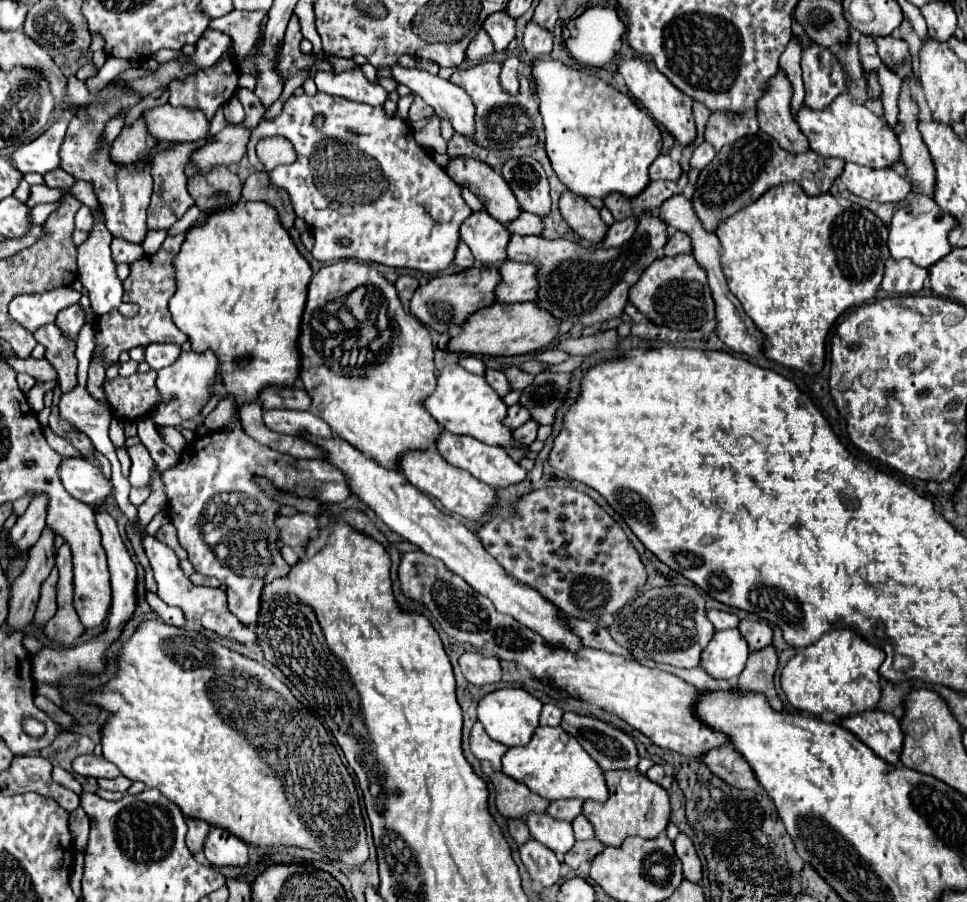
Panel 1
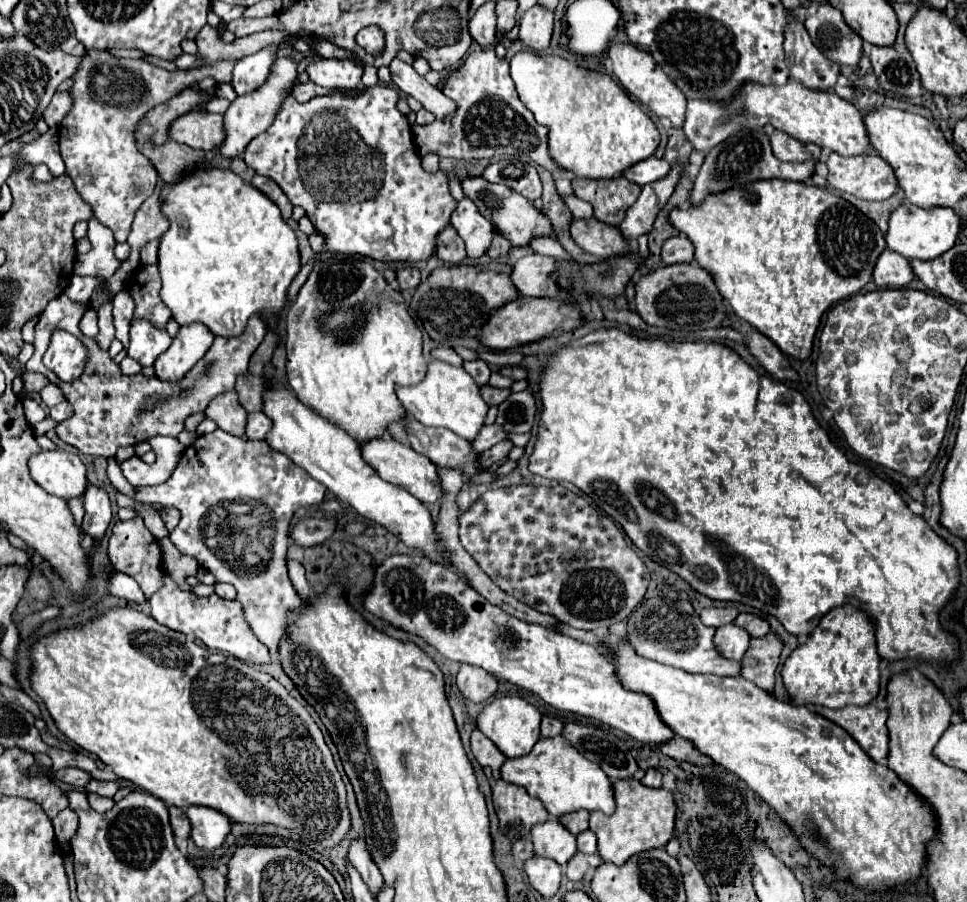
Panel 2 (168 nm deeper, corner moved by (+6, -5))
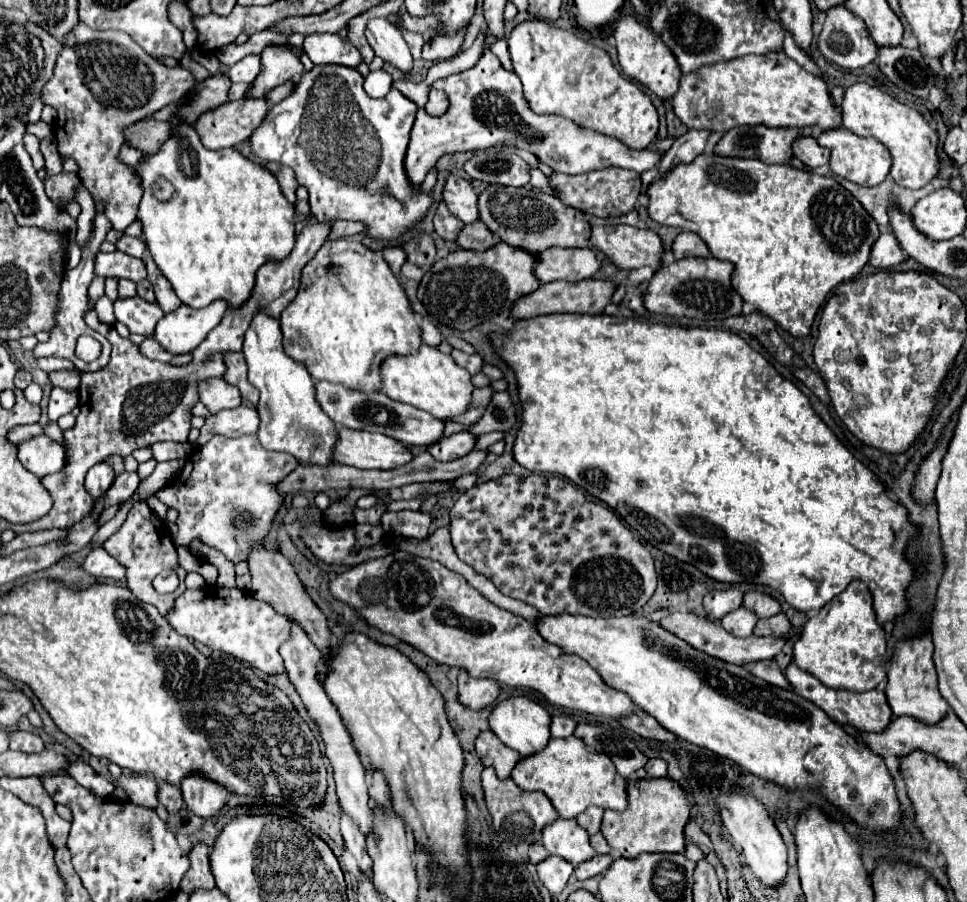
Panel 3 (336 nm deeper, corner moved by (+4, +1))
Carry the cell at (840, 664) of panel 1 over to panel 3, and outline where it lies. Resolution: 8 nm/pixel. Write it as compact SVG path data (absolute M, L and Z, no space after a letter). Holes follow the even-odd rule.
M861 580L847 586L845 592L829 600L817 614L813 614L799 640L793 646L793 660L799 668L811 672L829 688L845 688L853 692L873 690L887 676L885 630L873 612L873 596Z

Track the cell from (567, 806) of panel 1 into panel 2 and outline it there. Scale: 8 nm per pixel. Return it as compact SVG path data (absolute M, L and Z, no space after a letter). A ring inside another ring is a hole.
M577 810L577 812L569 812L563 814L559 818L559 822L571 832L571 834L579 834L581 830L589 828L589 812L587 810Z

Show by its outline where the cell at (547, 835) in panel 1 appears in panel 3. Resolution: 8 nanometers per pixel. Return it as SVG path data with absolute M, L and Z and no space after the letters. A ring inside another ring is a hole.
M557 818L553 824L545 826L543 846L549 850L549 854L557 854L573 866L595 856L595 850L589 844L589 834L577 824L577 820Z

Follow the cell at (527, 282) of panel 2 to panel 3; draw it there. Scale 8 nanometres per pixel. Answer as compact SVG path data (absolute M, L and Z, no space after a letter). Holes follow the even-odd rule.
M549 248L539 254L539 262L535 266L535 274L541 284L553 280L579 282L591 278L599 270L601 260L593 248Z

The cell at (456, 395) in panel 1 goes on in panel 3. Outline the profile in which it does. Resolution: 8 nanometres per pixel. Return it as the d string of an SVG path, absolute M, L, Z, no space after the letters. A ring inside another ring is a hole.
M421 344L415 354L409 356L391 354L383 360L379 392L387 394L391 400L399 400L403 404L411 404L419 410L425 410L439 420L447 420L467 410L473 384L469 372L459 368L449 354L441 354L437 348Z

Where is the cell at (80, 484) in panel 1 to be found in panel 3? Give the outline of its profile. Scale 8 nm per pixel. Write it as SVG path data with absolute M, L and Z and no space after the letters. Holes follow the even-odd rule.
M41 434L21 442L17 458L31 474L41 478L51 472L59 472L59 468L63 468L65 448L63 444L57 444L55 440Z

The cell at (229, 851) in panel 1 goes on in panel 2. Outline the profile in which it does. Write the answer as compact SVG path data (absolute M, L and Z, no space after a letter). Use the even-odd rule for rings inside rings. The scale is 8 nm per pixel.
M191 806L185 812L191 820L191 840L199 850L213 852L225 844L225 838L231 832L229 818L205 806Z

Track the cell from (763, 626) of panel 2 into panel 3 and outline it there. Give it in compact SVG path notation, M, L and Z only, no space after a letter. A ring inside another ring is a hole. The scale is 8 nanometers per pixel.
M747 592L743 598L743 606L751 608L759 618L775 616L781 612L781 604L763 592Z

